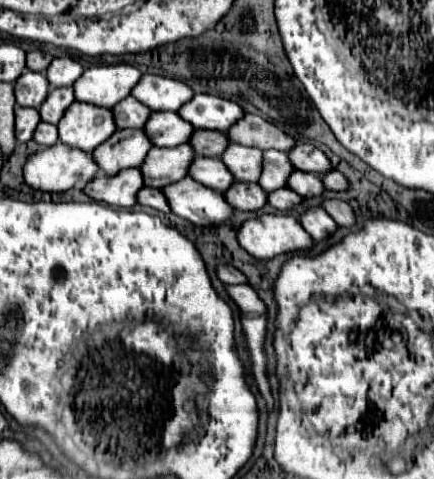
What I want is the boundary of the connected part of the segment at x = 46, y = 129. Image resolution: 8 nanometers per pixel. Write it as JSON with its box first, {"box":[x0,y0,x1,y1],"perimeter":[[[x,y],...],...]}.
{"box":[33,123,57,147],"perimeter":[[[39,123],[35,133],[33,133],[33,139],[43,145],[43,147],[49,147],[53,143],[57,143],[57,125],[51,125],[51,123]]]}

